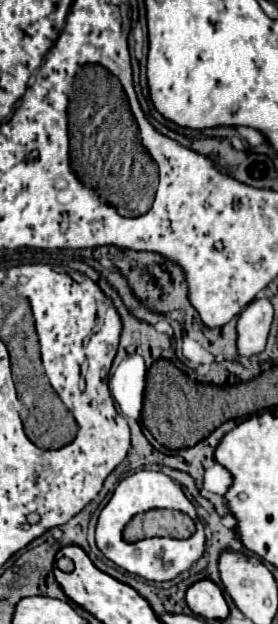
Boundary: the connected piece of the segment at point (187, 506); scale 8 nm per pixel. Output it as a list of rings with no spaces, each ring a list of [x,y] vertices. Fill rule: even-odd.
[[[137,471],[129,477],[125,477],[123,481],[119,481],[119,485],[115,487],[109,503],[103,507],[103,511],[99,515],[95,539],[97,539],[97,547],[101,549],[101,553],[107,559],[111,559],[113,563],[117,563],[121,569],[125,569],[129,573],[135,573],[143,579],[169,581],[169,579],[177,577],[181,571],[189,569],[203,555],[205,529],[203,529],[203,523],[195,515],[193,503],[185,497],[179,483],[171,481],[167,475],[163,475],[159,471]],[[151,509],[179,509],[195,521],[197,529],[189,539],[149,537],[149,539],[141,539],[141,541],[135,541],[135,543],[125,541],[123,539],[125,523],[129,523],[137,513],[145,513],[145,511],[151,511]]]

